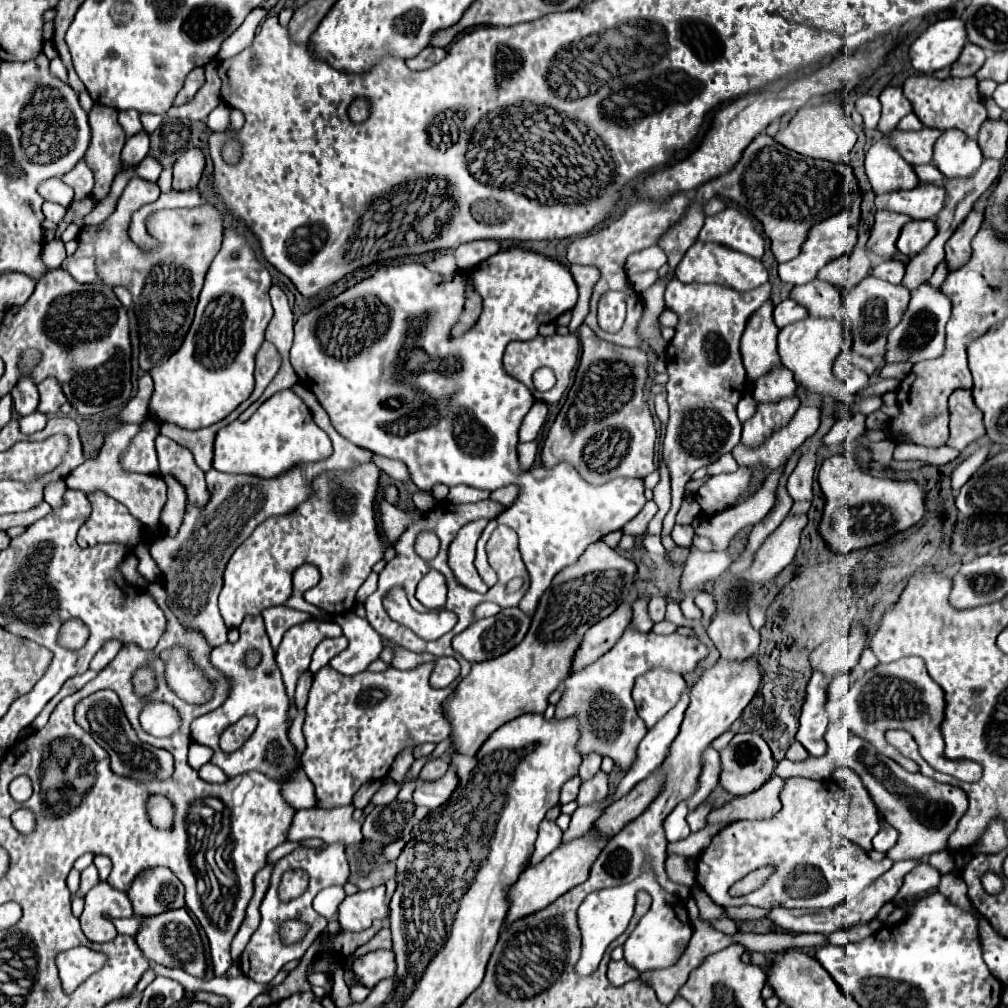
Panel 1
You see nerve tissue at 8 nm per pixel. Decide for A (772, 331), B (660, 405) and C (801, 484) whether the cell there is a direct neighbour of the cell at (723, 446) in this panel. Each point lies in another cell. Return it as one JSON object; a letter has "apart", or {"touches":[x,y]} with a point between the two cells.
{"A":{"touches":[741,338]},"B":{"touches":[669,407]},"C":"apart"}

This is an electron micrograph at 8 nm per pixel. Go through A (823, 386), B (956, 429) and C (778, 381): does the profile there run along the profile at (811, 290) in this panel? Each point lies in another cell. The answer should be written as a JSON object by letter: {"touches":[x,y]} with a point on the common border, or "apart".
{"A":{"touches":[819,317]},"B":"apart","C":"apart"}

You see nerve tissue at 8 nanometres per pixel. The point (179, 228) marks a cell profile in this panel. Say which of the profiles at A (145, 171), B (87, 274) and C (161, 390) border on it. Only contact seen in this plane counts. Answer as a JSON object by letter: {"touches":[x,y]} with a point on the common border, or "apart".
{"A":{"touches":[145,179]},"B":{"touches":[94,263]},"C":{"touches":[195,306]}}

